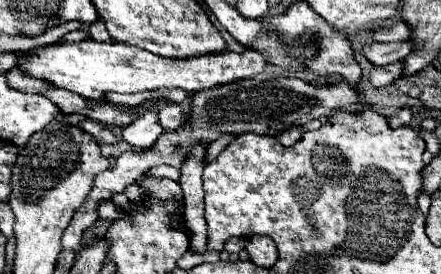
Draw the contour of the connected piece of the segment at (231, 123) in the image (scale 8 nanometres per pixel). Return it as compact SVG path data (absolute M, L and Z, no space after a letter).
M276 78L276 80L238 80L232 84L214 86L210 90L200 90L192 96L190 102L190 120L182 124L182 128L174 132L164 132L156 144L150 150L136 152L128 150L118 160L114 170L106 170L94 178L94 190L90 192L90 198L86 200L86 206L82 206L70 226L62 234L62 250L80 250L80 240L86 228L90 228L96 218L96 204L98 200L106 200L116 192L124 192L130 184L140 182L140 178L154 166L174 166L180 170L180 166L186 162L190 150L194 146L210 146L214 140L226 134L266 134L266 136L278 136L290 126L304 126L310 120L330 116L336 108L346 108L350 104L358 102L358 94L344 82L340 84L326 84L316 86L310 82L304 82L300 78Z

